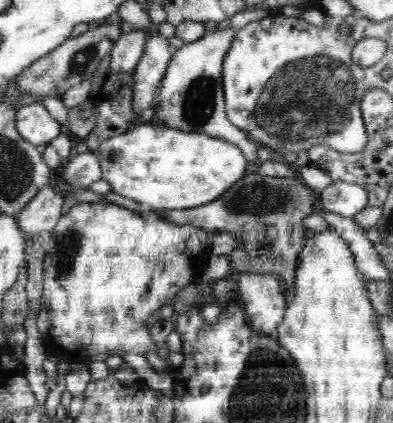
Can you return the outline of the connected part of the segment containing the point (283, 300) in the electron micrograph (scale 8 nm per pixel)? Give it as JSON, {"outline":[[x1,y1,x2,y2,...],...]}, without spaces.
{"outline":[[244,273,235,278,240,286,244,311,250,329,260,336,275,336,277,328,283,323,288,298,286,290,278,276,259,275,258,273]]}

